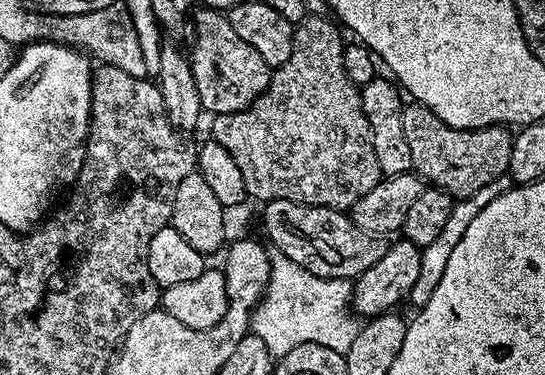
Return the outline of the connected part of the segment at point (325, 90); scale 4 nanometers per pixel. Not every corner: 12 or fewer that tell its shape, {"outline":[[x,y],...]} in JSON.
{"outline":[[331,17],[217,114],[257,203],[351,211],[382,175]]}

